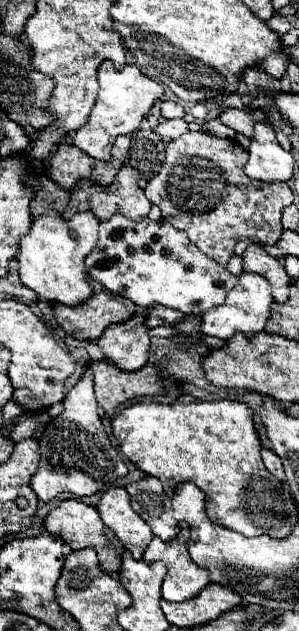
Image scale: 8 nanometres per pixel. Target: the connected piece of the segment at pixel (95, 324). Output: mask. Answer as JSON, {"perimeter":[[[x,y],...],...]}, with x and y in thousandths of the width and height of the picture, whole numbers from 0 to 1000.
{"perimeter":[[[304,444],[304,450],[318,466],[298,479],[244,488],[211,482],[177,485],[197,517],[258,539],[324,539],[371,513],[418,510],[458,494],[458,485],[431,479],[431,472],[351,460],[351,453],[318,444]]]}

